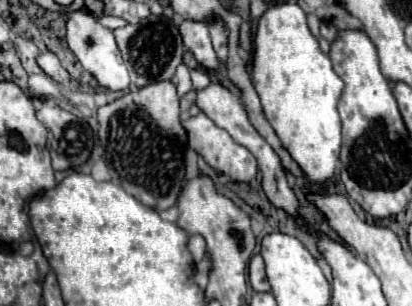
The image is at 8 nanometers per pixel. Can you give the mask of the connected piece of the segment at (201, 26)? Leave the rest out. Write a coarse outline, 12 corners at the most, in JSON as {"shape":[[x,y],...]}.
{"shape":[[183,21],[183,47],[205,69],[217,69],[207,23]]}

